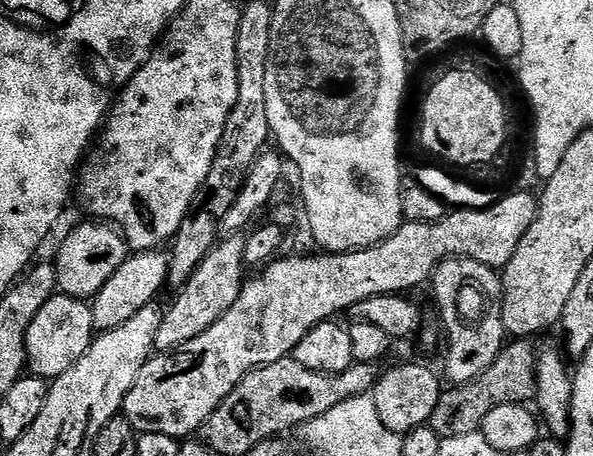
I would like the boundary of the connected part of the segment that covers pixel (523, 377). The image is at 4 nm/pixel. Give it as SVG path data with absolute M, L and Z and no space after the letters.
M516 338L505 343L498 354L494 366L486 370L474 382L461 386L452 386L441 391L438 406L434 406L430 426L443 439L462 438L466 434L480 431L482 422L490 410L507 404L527 405L536 398L536 357L538 348L528 338Z

